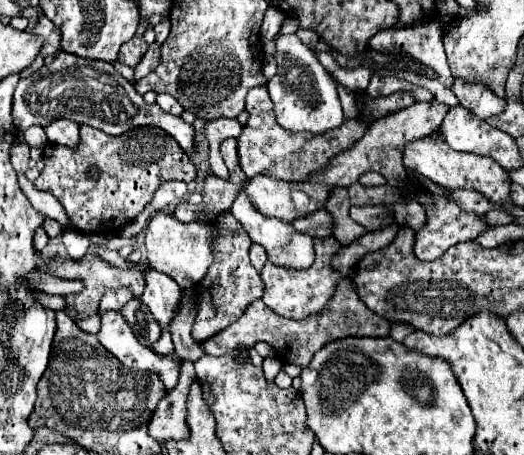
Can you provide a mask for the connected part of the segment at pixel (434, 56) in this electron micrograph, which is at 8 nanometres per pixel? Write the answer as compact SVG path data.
M438 21L416 27L416 29L386 29L386 31L380 31L372 39L372 49L374 51L398 49L398 53L400 51L410 53L414 59L418 59L420 63L434 69L436 79L442 85L446 85L446 87L454 85L454 77L448 69L444 45L442 45L442 27L440 27Z

